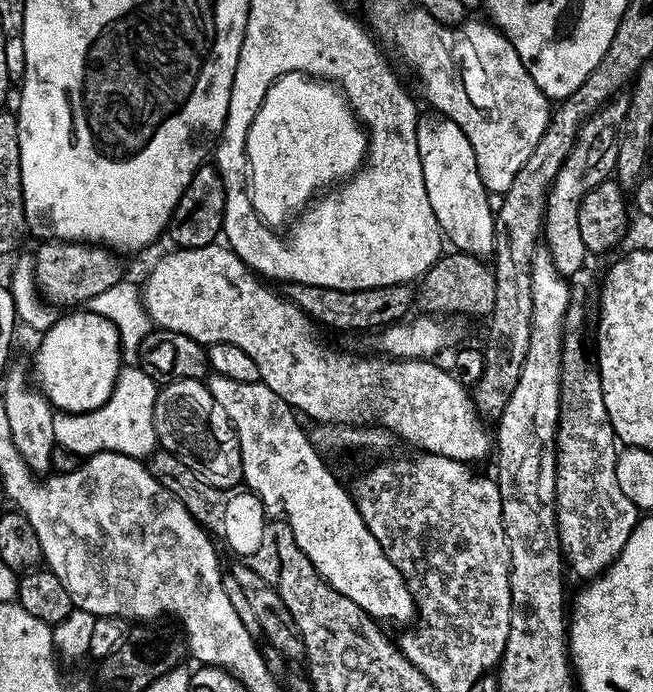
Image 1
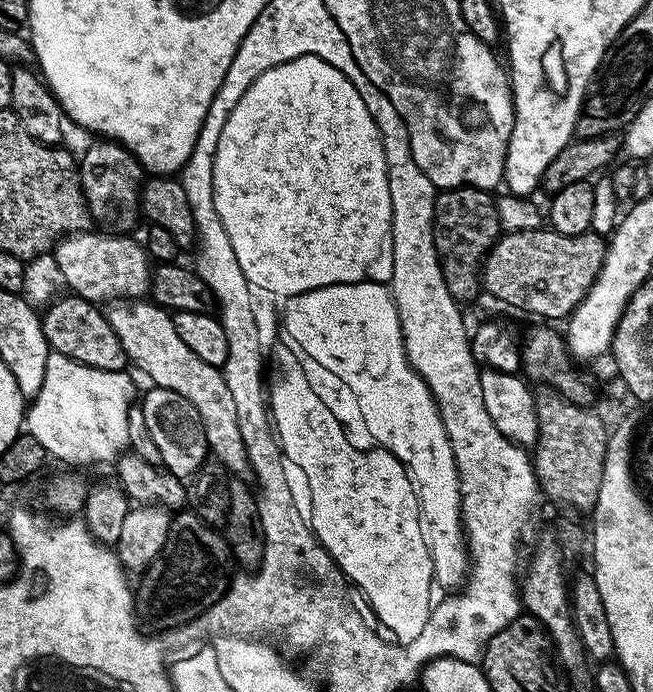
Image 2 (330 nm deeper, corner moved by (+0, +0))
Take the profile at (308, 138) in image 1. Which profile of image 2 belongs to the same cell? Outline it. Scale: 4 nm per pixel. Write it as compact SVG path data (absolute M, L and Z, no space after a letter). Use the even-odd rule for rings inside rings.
M299 56L290 62L282 62L258 74L258 78L254 78L250 90L246 90L246 94L242 94L234 110L230 110L230 118L226 118L226 126L222 126L222 134L218 137L218 146L214 154L214 198L212 201L218 210L218 218L222 218L222 226L226 226L230 246L234 246L238 266L242 266L242 274L246 274L249 285L262 286L272 291L277 298L297 296L303 292L318 290L322 286L353 284L359 280L391 281L392 207L390 206L390 182L382 138L354 82L350 82L350 78L342 74L342 70L330 66L330 62L322 62L322 58Z

